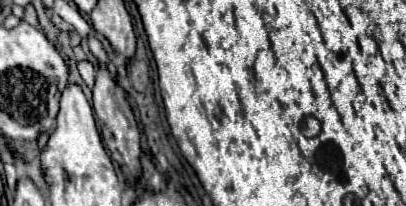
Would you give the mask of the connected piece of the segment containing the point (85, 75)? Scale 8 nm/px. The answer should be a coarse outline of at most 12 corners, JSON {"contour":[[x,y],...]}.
{"contour":[[80,62],[78,70],[88,88],[94,88],[94,66]]}

